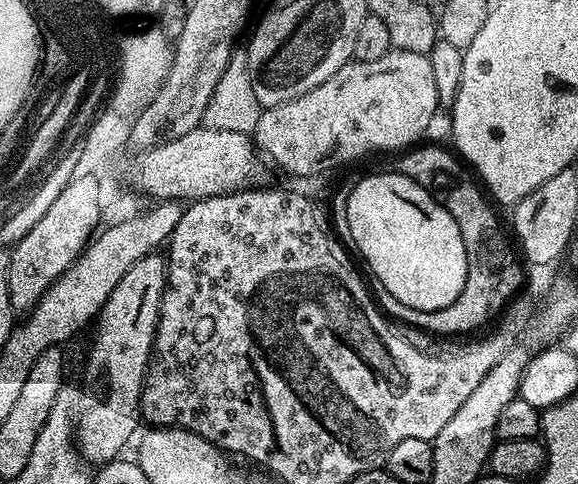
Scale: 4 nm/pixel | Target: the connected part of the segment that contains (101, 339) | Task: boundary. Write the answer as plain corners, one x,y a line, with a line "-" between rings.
158,251
149,253
144,259
140,259
140,263
136,263
131,267
124,275
124,279
115,287
109,301
106,303
105,309
103,309
100,314
102,326
99,327
98,334
94,337
94,346
90,349
90,362
86,365
86,373
94,380
95,387
102,392
102,398
100,398
99,401
92,402
91,405
87,407
86,414
84,414
83,417
81,414
80,420
76,425
76,444
87,462
93,463
93,461
98,461
97,463
105,463
115,460
115,458
121,454
118,452
129,443
130,436
138,429
138,421
140,422
140,414
142,412
142,389
147,381
148,370
152,364
155,338
158,336
158,324
162,320
162,302
166,299
166,287
168,284
168,261
165,261
160,254
161,252

